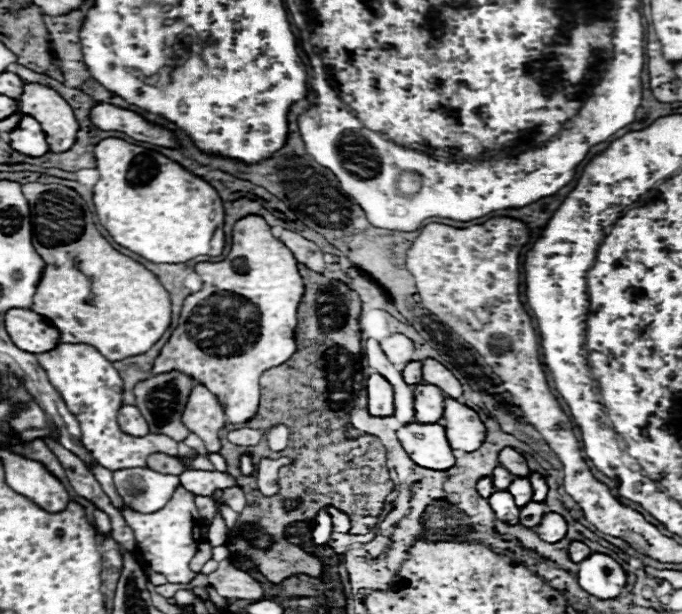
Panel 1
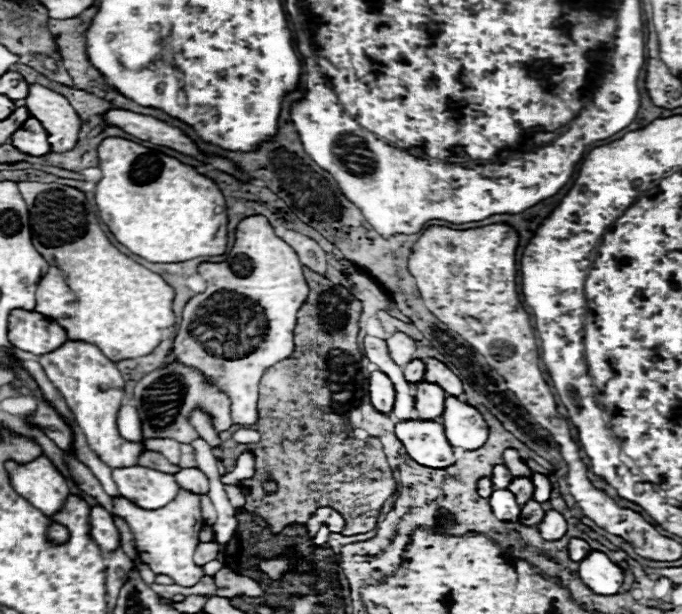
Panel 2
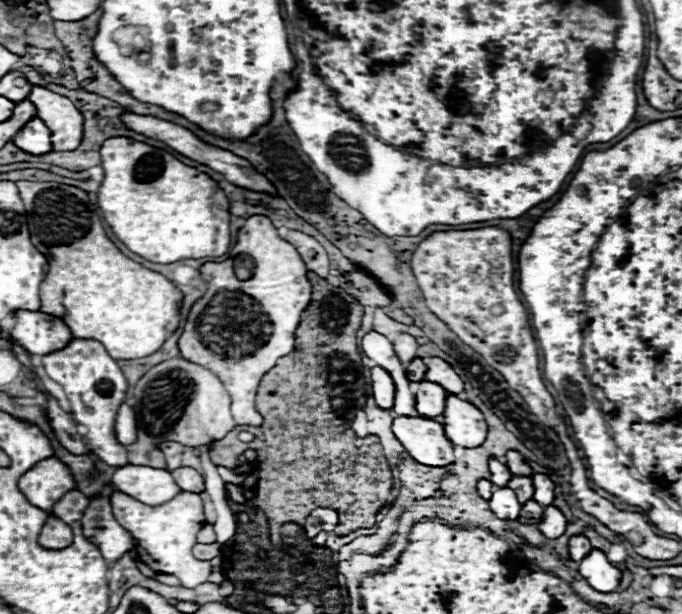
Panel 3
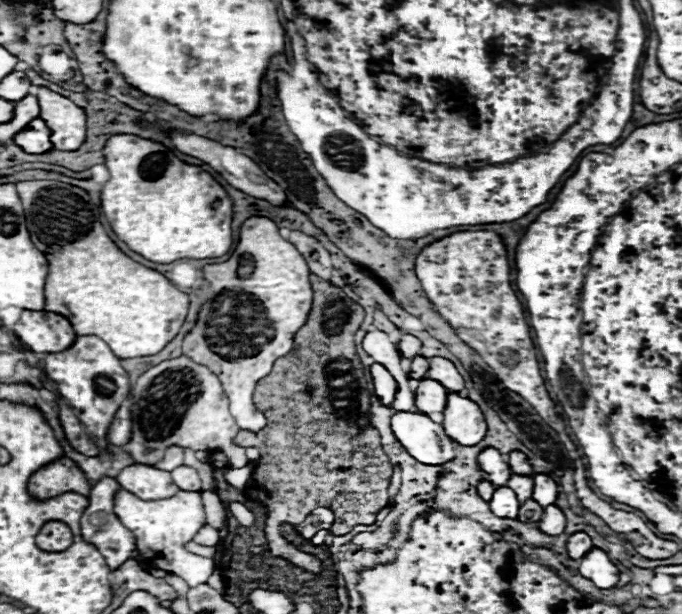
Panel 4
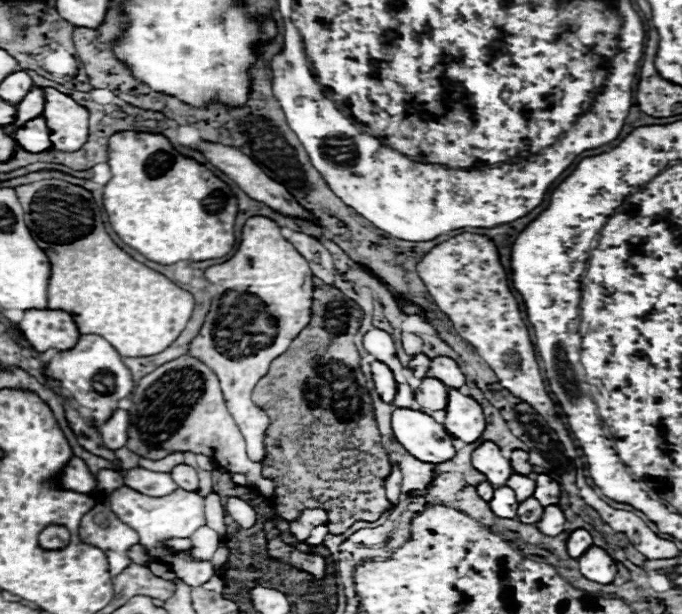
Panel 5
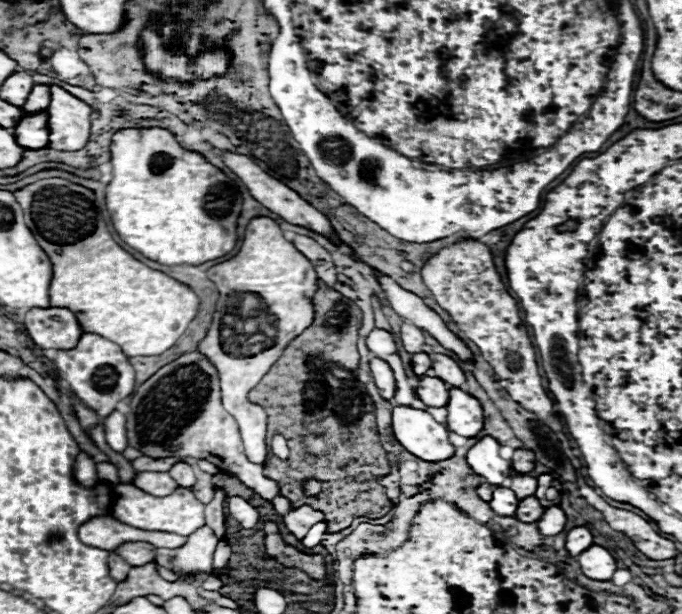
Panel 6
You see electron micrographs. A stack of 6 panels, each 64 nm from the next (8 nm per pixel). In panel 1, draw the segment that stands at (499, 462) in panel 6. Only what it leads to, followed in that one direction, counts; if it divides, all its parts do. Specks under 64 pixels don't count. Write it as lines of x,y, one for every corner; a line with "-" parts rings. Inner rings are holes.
502,466
494,468
492,482
494,482
496,490
506,490
512,484
512,480
514,480
514,476
510,476
510,472
506,472
506,468
502,468

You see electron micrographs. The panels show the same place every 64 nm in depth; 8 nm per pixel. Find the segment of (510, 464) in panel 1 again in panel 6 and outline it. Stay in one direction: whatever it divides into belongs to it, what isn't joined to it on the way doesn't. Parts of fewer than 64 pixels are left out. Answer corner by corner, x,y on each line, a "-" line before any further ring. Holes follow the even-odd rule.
518,448
514,452
514,458
512,458
512,468
518,472
518,474
528,474
534,470
534,452
526,450
526,448

